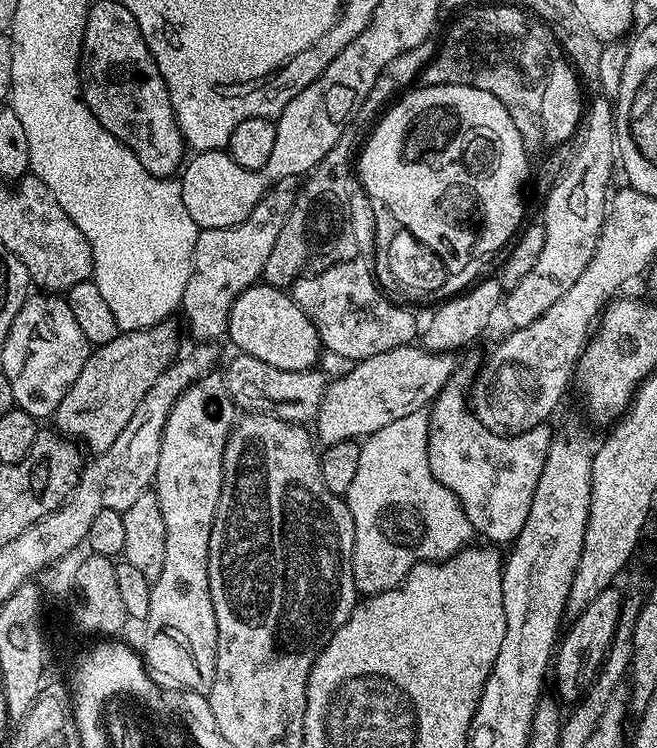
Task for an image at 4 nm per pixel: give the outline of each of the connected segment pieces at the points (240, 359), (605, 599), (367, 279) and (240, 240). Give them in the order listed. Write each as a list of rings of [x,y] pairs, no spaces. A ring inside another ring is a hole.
[[[236,354],[236,357],[228,364],[228,369],[223,369],[222,375],[226,382],[226,390],[230,398],[236,404],[237,409],[245,413],[261,412],[267,416],[273,416],[279,420],[285,420],[288,424],[303,424],[315,421],[320,403],[324,397],[326,379],[320,370],[295,372],[294,370],[278,370],[278,366],[270,366],[270,362],[262,362],[253,356]]]
[[[613,586],[602,590],[602,594],[598,594],[598,598],[594,598],[594,602],[586,606],[586,610],[582,610],[582,614],[575,616],[571,621],[572,625],[567,625],[554,653],[554,680],[556,676],[557,692],[555,695],[561,701],[579,702],[588,687],[596,681],[596,675],[600,672],[612,645],[620,621],[620,612],[624,608],[625,597],[620,596],[618,589],[619,587]]]
[[[361,258],[344,260],[340,264],[321,268],[315,274],[301,276],[292,285],[290,295],[292,301],[306,314],[306,318],[310,318],[321,345],[327,351],[329,348],[334,355],[341,356],[344,360],[350,360],[349,362],[362,361],[373,357],[374,354],[383,354],[388,350],[394,350],[396,347],[411,345],[417,339],[418,330],[416,334],[415,314],[407,312],[404,308],[399,308],[392,301],[394,299],[385,295],[377,283],[373,265]]]
[[[280,186],[275,190],[268,191],[264,197],[254,206],[254,210],[250,211],[250,214],[244,221],[238,222],[237,225],[226,226],[224,229],[206,229],[200,230],[197,234],[197,244],[194,246],[193,262],[192,262],[192,273],[190,278],[186,282],[186,290],[184,296],[180,300],[180,308],[184,316],[188,319],[188,328],[197,337],[195,338],[200,342],[216,342],[219,341],[219,336],[223,337],[228,331],[228,312],[234,306],[234,302],[238,298],[238,294],[242,294],[246,289],[252,287],[253,284],[257,283],[264,275],[264,267],[266,266],[266,258],[270,258],[270,250],[274,250],[274,242],[278,242],[278,234],[282,234],[282,226],[286,226],[286,218],[290,214],[290,210],[294,206],[296,201],[296,192],[290,190],[287,192],[287,187]]]

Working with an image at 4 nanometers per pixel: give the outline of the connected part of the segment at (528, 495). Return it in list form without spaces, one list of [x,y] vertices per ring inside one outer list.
[[[476,356],[462,360],[445,388],[432,401],[428,412],[428,457],[434,478],[458,498],[473,531],[479,537],[485,536],[488,539],[485,541],[493,545],[508,546],[518,534],[522,534],[522,526],[526,526],[526,514],[530,514],[530,502],[534,502],[534,490],[538,487],[538,478],[542,478],[542,466],[546,466],[546,454],[552,445],[554,432],[548,429],[547,423],[517,436],[499,436],[494,430],[486,430],[473,414],[470,403],[472,381],[476,379],[481,363],[481,357]]]

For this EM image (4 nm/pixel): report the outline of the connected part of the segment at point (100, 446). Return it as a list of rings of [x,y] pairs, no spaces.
[[[169,318],[146,330],[121,332],[110,342],[93,347],[88,353],[78,378],[74,378],[74,386],[70,386],[70,390],[66,390],[66,398],[62,398],[62,402],[58,402],[54,413],[55,431],[68,437],[69,440],[79,442],[87,451],[89,448],[92,454],[108,450],[118,438],[118,434],[122,434],[122,430],[126,430],[126,422],[130,422],[130,418],[134,418],[134,410],[138,410],[138,402],[142,402],[142,398],[146,398],[146,390],[150,390],[150,386],[154,386],[154,382],[158,382],[158,378],[172,365],[172,361],[181,351],[180,328],[174,321],[175,319]]]

